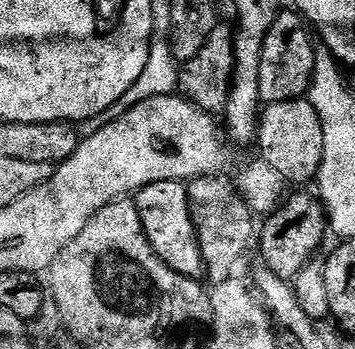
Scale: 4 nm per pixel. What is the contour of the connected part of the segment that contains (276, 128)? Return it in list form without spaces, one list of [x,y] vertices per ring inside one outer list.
[[[307,99],[265,105],[259,114],[255,145],[261,148],[260,160],[266,161],[290,186],[305,187],[308,181],[316,182],[323,163],[323,126]]]

